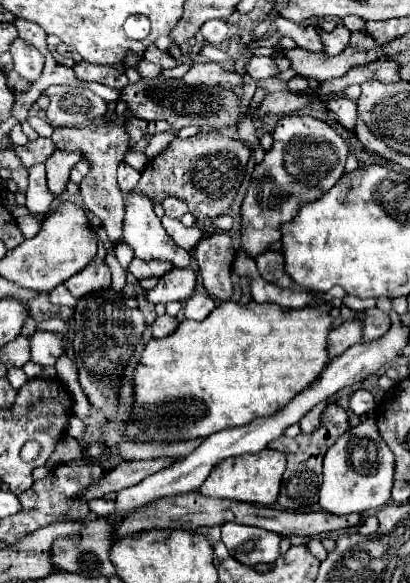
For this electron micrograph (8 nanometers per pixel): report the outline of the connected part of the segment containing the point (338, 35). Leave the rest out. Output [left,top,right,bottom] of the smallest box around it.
[321,24,351,56]

